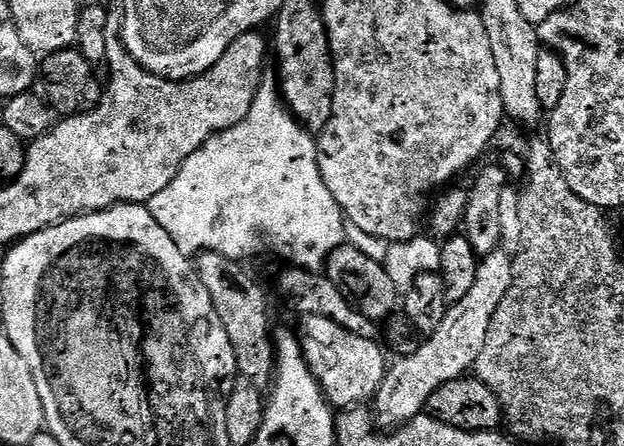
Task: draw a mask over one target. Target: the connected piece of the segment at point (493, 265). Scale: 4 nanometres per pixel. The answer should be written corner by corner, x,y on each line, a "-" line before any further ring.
506,249
493,251
481,258
476,281
472,281
468,297
451,306
450,312
444,317
444,325
440,325
438,331
429,332
428,338
418,346
416,353
401,356
397,360
398,364
395,367
393,364
387,370
372,400
372,411
379,428
394,429
409,423
426,411
426,402
432,393
436,393
436,389
440,389
440,385
463,378
473,368
474,362
480,357
480,349
484,349
492,317
512,285
515,266
515,260

